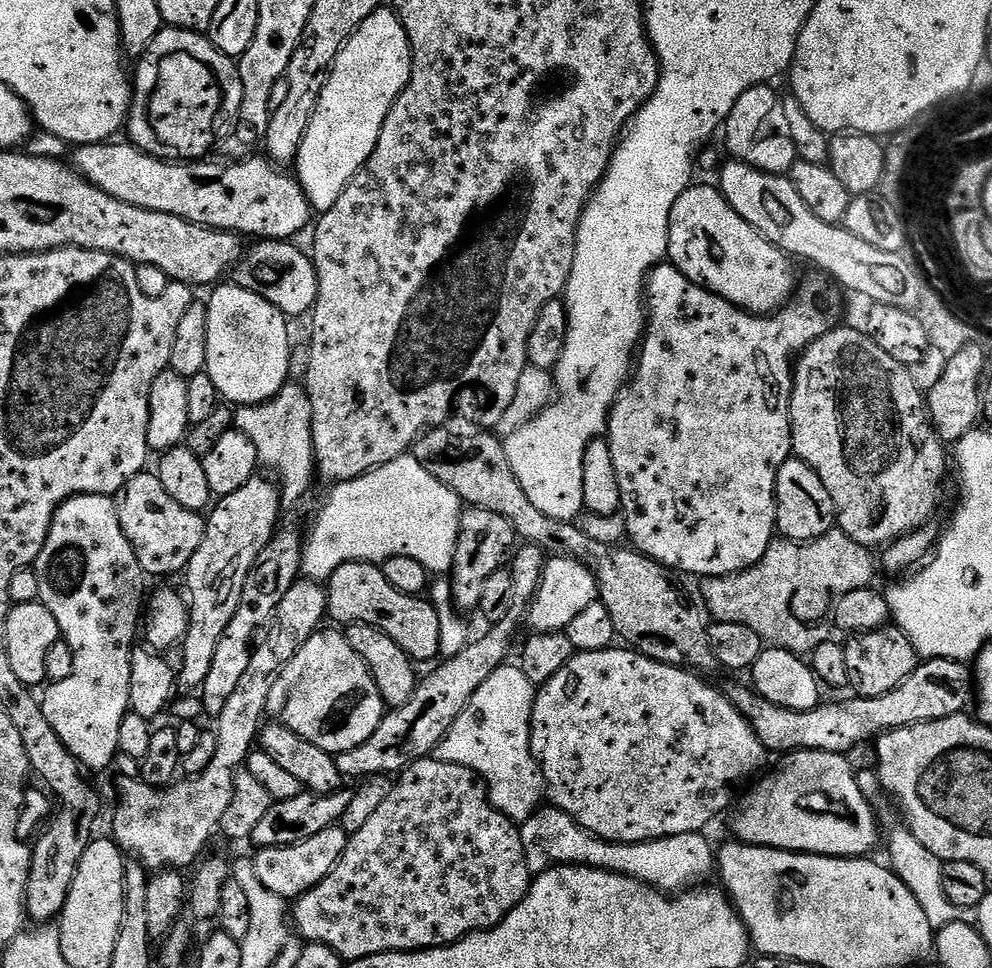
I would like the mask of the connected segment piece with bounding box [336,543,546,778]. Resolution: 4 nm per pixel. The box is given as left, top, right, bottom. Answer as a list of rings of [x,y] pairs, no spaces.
[[[521,543],[515,549],[510,560],[510,571],[514,578],[514,606],[510,606],[510,614],[506,614],[502,622],[491,625],[487,629],[489,632],[481,640],[473,639],[469,642],[462,654],[441,659],[435,665],[437,668],[425,680],[423,677],[417,683],[410,702],[385,714],[380,720],[378,730],[374,730],[374,734],[370,734],[370,738],[362,742],[362,746],[354,746],[354,750],[339,753],[336,756],[338,770],[345,778],[399,774],[415,760],[423,760],[435,753],[450,726],[454,726],[458,714],[462,714],[470,698],[474,698],[478,686],[482,686],[482,682],[486,682],[486,678],[490,678],[494,670],[504,667],[509,659],[508,651],[512,648],[512,639],[515,638],[520,624],[522,628],[525,623],[532,600],[540,589],[545,563],[546,553],[534,544]]]

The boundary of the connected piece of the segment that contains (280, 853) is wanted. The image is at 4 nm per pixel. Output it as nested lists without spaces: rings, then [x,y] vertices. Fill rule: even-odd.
[[[337,826],[322,830],[314,834],[314,838],[306,838],[306,842],[298,842],[294,846],[270,846],[259,849],[252,856],[253,872],[271,893],[280,895],[287,902],[294,902],[302,894],[318,886],[318,882],[322,882],[322,878],[326,878],[326,874],[330,874],[330,870],[338,866],[349,839],[349,833]]]

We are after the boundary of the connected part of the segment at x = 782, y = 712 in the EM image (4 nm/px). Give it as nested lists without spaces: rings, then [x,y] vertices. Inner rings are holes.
[[[926,660],[917,663],[914,674],[890,690],[890,694],[860,696],[845,704],[822,702],[814,710],[805,712],[774,706],[774,702],[766,702],[766,698],[762,698],[751,687],[743,688],[740,684],[726,688],[726,695],[728,701],[748,719],[754,734],[758,734],[769,753],[791,754],[803,750],[848,754],[851,748],[867,740],[875,741],[886,732],[961,715],[967,709],[964,707],[974,700],[974,672],[963,660]]]

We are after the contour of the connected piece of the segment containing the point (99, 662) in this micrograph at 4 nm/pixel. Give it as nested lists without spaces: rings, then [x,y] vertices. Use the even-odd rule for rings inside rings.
[[[72,496],[69,498],[54,514],[52,525],[48,531],[48,537],[38,554],[34,567],[38,574],[39,603],[44,604],[46,610],[50,610],[50,614],[54,614],[54,622],[58,622],[61,637],[66,642],[70,642],[70,650],[74,650],[74,674],[70,674],[70,678],[64,679],[63,682],[58,682],[57,684],[49,683],[43,689],[45,692],[44,696],[42,692],[42,703],[44,713],[46,714],[46,722],[50,722],[50,726],[54,726],[54,734],[58,734],[58,738],[62,738],[62,746],[66,746],[66,750],[70,750],[72,757],[80,763],[81,769],[87,770],[89,773],[91,773],[90,771],[100,772],[103,768],[111,769],[115,765],[116,757],[120,751],[120,747],[118,746],[118,730],[122,726],[122,718],[130,710],[128,703],[130,702],[132,650],[137,643],[136,632],[138,636],[138,629],[142,624],[142,609],[146,604],[144,596],[146,573],[140,569],[140,563],[130,546],[130,542],[126,538],[126,534],[122,534],[120,510],[117,501],[111,496]]]

